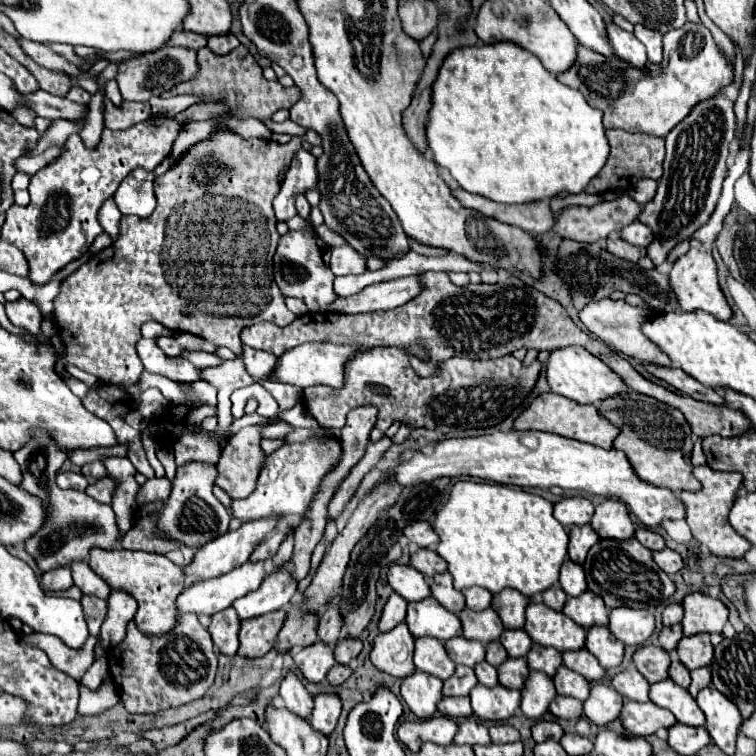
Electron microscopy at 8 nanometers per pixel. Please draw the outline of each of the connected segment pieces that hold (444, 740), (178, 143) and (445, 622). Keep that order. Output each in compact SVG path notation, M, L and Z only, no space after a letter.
M429 718L429 720L419 720L419 722L403 722L397 730L399 740L413 752L417 754L421 744L433 742L441 746L449 746L457 734L457 724L447 718Z
M212 120L191 121L185 123L173 144L171 157L157 166L153 173L156 176L164 174L185 152L187 152L187 150L189 150L189 148L191 148L191 146L194 146L201 140L205 140L214 129L215 123Z
M433 596L421 602L411 602L405 622L415 638L431 636L445 642L461 634L459 616L445 610L437 600L433 600Z

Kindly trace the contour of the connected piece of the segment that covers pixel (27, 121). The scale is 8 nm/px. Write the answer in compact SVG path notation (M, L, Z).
M17 106L17 110L13 110L11 114L17 118L17 122L19 122L19 124L33 126L33 118L35 118L35 114L33 114L27 106Z

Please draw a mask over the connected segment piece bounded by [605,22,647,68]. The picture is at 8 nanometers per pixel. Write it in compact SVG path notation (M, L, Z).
M615 22L605 24L607 28L607 40L609 46L613 48L613 52L625 60L629 60L633 66L637 68L645 68L647 66L647 52L645 46L631 34L625 32L623 28L619 28Z

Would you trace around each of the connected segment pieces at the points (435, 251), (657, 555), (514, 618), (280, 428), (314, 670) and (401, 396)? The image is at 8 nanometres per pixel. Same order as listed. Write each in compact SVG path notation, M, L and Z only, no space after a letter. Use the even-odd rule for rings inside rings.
M409 239L409 240L411 243L410 250L412 250L418 254L433 255L433 256L445 256L445 254L449 254L449 250L443 250L443 248L434 248L431 246L422 245L412 239Z
M671 548L653 552L653 560L655 560L657 566L661 566L661 570L667 572L669 576L677 574L677 572L683 568L683 558L681 558L675 550L671 550Z
M507 588L505 592L501 592L501 596L493 596L491 608L501 616L505 628L519 630L525 626L525 610L531 602L533 598Z
M279 421L276 424L269 425L261 430L261 436L265 438L283 438L294 428L284 421Z
M321 640L301 650L295 650L293 660L297 662L303 678L313 680L313 682L321 682L331 670L331 666L335 664L333 648Z
M369 348L359 350L345 364L345 382L341 388L309 386L303 390L303 404L321 428L341 430L349 410L373 404L379 414L375 428L385 432L395 420L407 422L411 428L427 426L441 434L469 428L489 428L511 414L515 406L531 392L539 376L541 364L521 366L515 356L495 360L449 358L441 364L441 374L421 378L413 372L403 348Z

